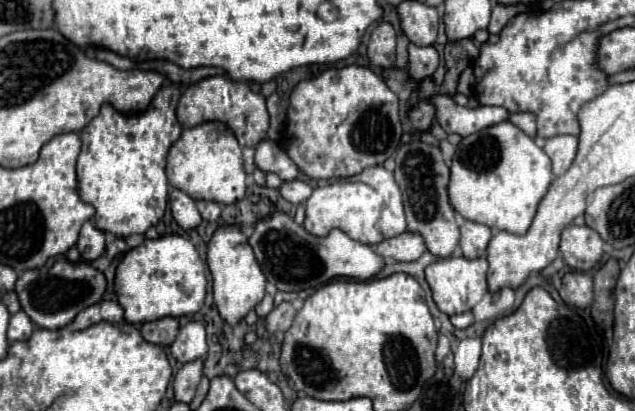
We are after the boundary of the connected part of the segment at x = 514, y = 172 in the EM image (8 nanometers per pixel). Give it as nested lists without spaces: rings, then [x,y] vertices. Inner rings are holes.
[[[508,120],[462,138],[450,170],[448,198],[452,208],[466,220],[506,230],[510,234],[526,234],[538,202],[554,178],[546,152]]]

